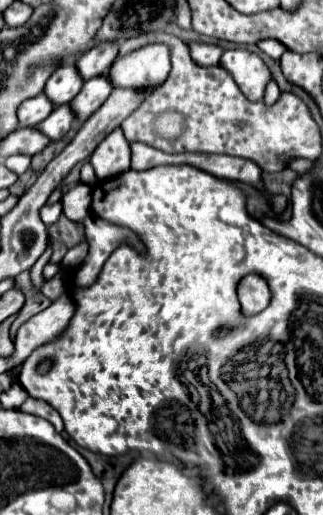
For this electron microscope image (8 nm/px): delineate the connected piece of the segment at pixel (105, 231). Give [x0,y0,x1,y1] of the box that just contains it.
[75,214,145,288]

